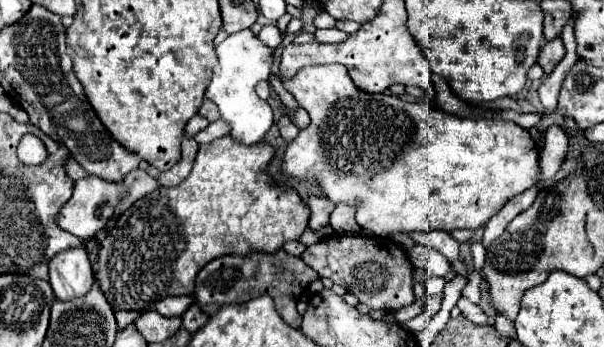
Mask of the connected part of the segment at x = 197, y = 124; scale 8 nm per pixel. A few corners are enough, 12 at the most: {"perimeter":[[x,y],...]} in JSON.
{"perimeter":[[195,115],[187,121],[185,133],[193,137],[209,125],[205,117]]}

